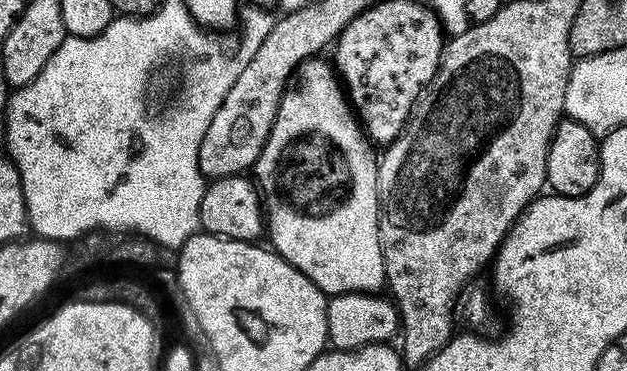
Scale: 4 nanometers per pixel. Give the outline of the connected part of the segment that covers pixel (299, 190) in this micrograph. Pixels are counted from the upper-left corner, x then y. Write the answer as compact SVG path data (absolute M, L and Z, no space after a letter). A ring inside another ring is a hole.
M321 55L310 57L297 70L295 80L283 95L279 111L275 115L275 123L271 127L271 135L267 137L267 143L263 147L259 159L254 163L251 173L263 198L263 213L267 218L267 237L269 233L270 241L268 241L268 244L273 252L278 253L287 263L294 265L303 275L307 275L307 279L311 279L311 283L319 286L322 293L326 295L335 293L377 293L386 288L383 251L379 239L379 215L381 214L381 204L377 194L377 163L379 157L376 152L373 154L374 146L365 130L361 128L360 120L353 106L349 104L348 96L339 80L336 68L330 62L328 65L323 58L324 56Z

